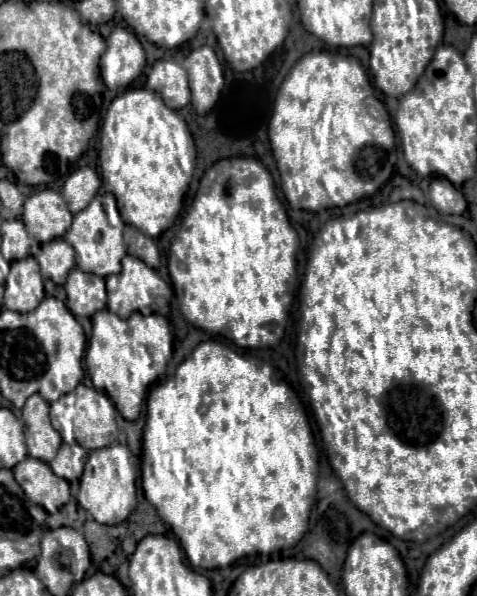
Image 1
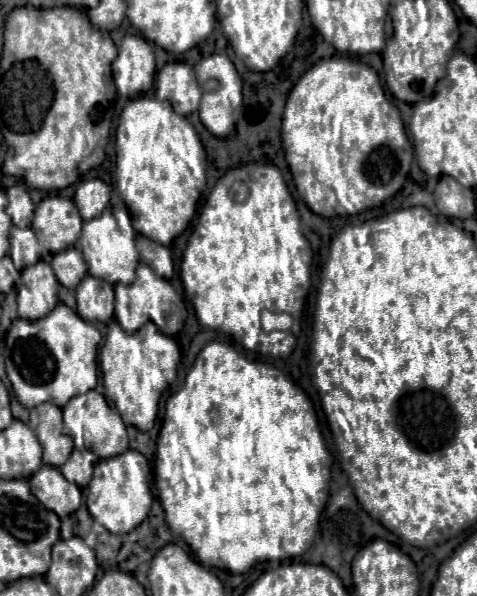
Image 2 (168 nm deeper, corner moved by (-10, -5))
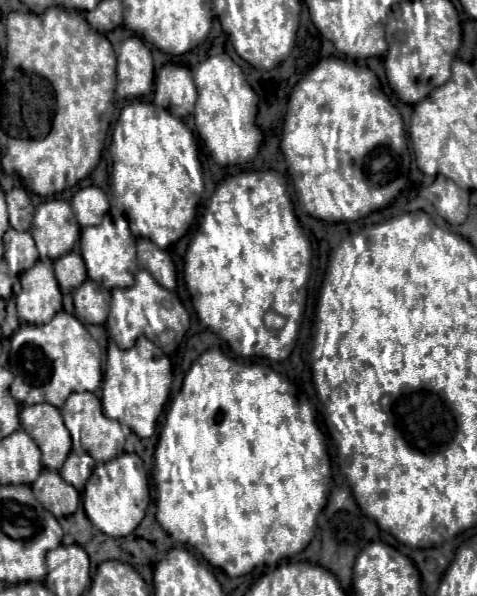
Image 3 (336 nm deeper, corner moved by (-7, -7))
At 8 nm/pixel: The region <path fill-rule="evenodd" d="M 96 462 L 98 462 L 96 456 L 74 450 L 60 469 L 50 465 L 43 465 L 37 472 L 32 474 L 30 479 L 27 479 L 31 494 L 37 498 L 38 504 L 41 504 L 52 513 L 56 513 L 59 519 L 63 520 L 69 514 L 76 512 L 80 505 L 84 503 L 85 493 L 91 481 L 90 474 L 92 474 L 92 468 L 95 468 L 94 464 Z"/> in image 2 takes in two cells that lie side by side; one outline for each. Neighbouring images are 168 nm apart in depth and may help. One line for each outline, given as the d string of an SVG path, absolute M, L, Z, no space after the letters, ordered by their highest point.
M74 450L60 470L66 480L73 482L81 488L81 491L86 493L91 481L90 474L92 474L92 468L95 468L96 462L98 462L96 456Z
M43 465L27 481L38 504L56 513L61 520L84 503L85 493L81 488L66 480L61 470L54 466Z

